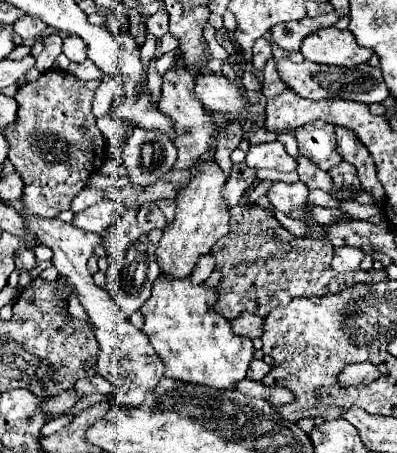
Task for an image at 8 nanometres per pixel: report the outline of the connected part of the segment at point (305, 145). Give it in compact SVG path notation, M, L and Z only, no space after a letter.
M312 121L308 125L298 127L294 131L294 137L298 141L300 155L308 157L324 171L328 171L332 165L342 161L342 157L336 151L334 125L326 121Z

